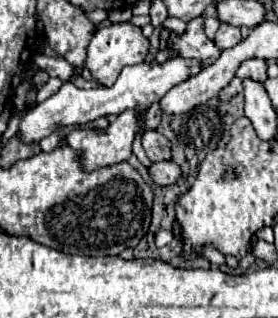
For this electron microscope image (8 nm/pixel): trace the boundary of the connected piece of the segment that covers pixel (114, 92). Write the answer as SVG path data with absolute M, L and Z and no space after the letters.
M172 58L166 60L164 64L152 66L150 62L142 62L136 64L134 68L128 66L120 72L118 80L112 86L98 86L92 90L80 90L74 86L72 80L64 82L62 88L50 96L48 100L32 106L28 110L28 114L24 116L18 134L22 136L24 142L40 142L44 136L52 134L56 128L60 126L78 126L78 124L86 124L90 120L96 120L100 116L110 116L110 114L122 114L124 110L134 110L138 116L142 116L148 106L156 100L160 100L172 86L188 80L190 76L198 74L200 62L198 60L184 60L184 58Z

